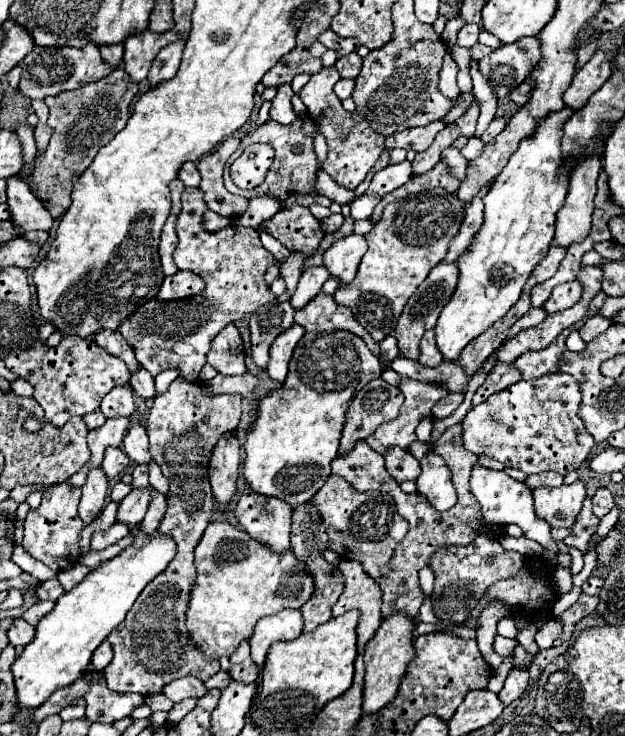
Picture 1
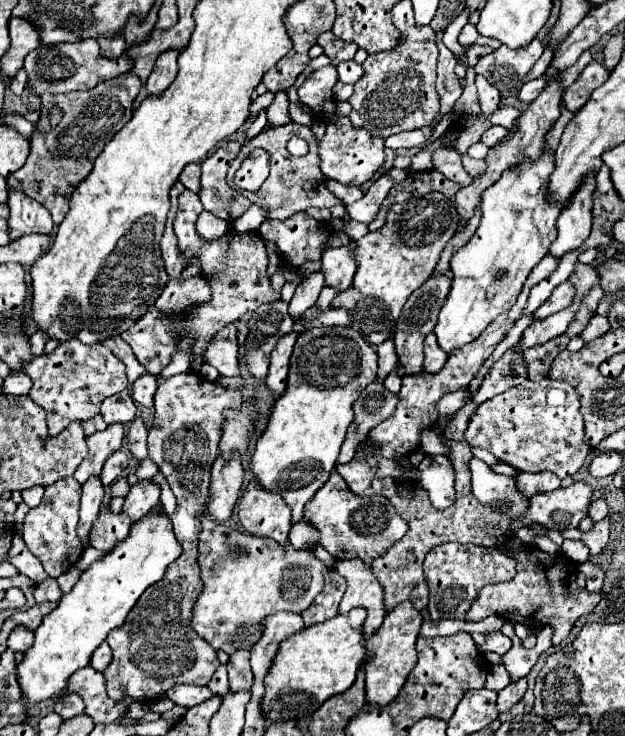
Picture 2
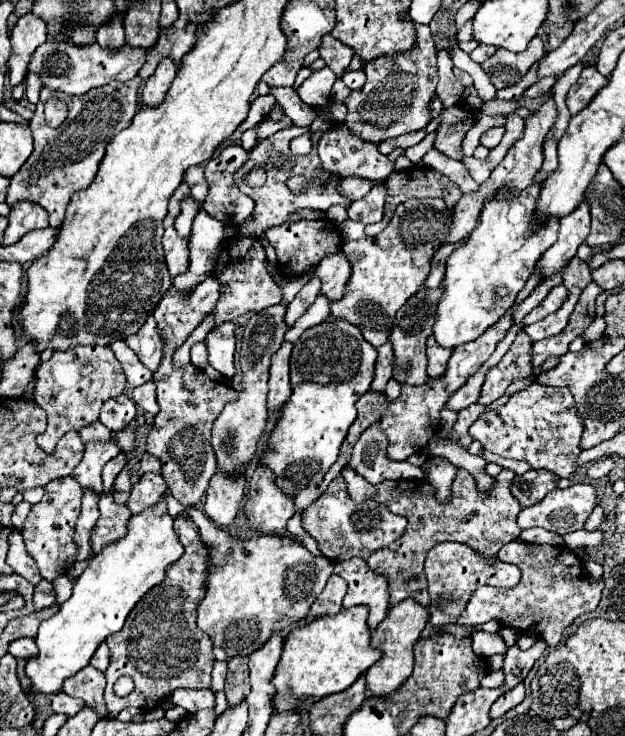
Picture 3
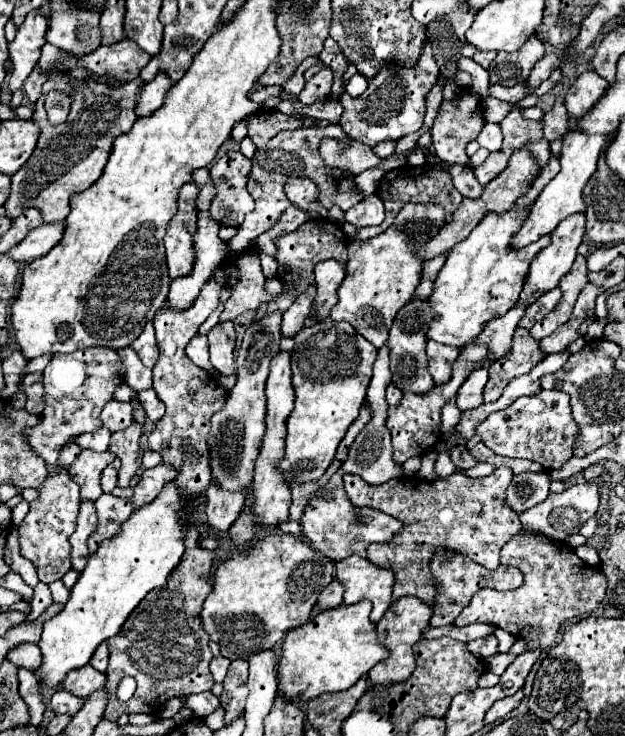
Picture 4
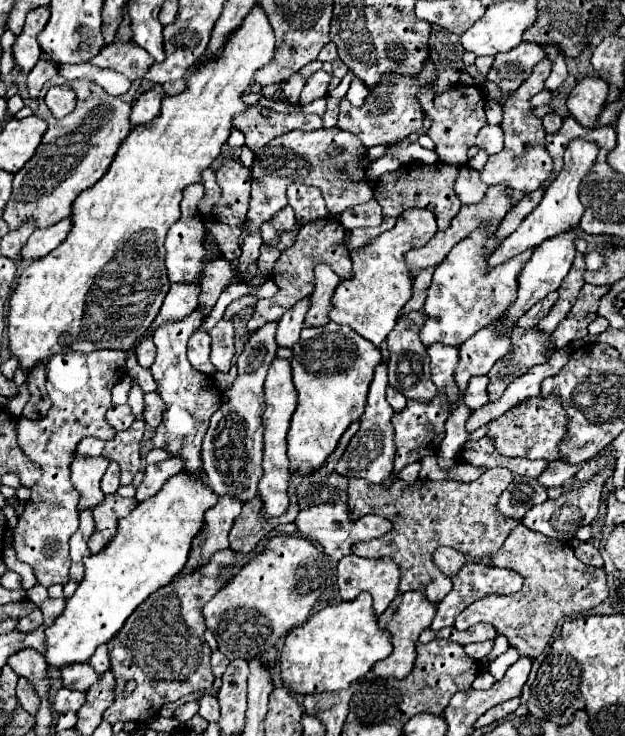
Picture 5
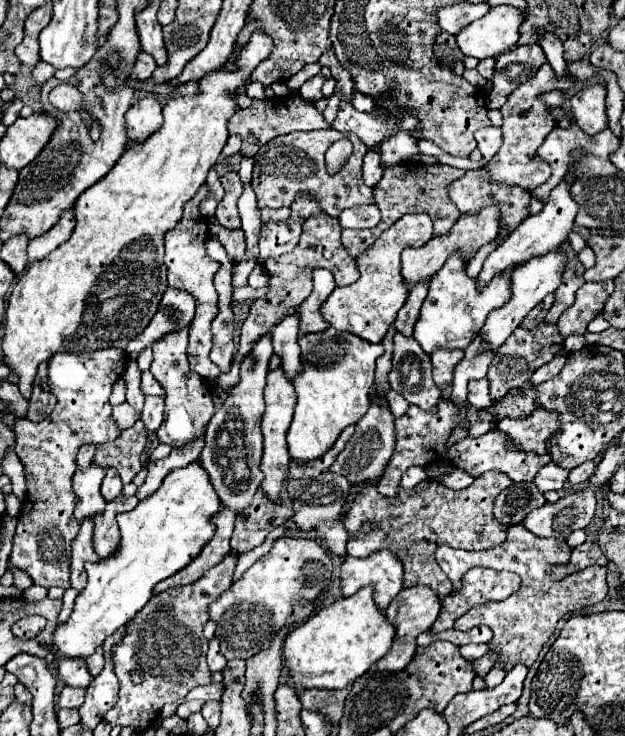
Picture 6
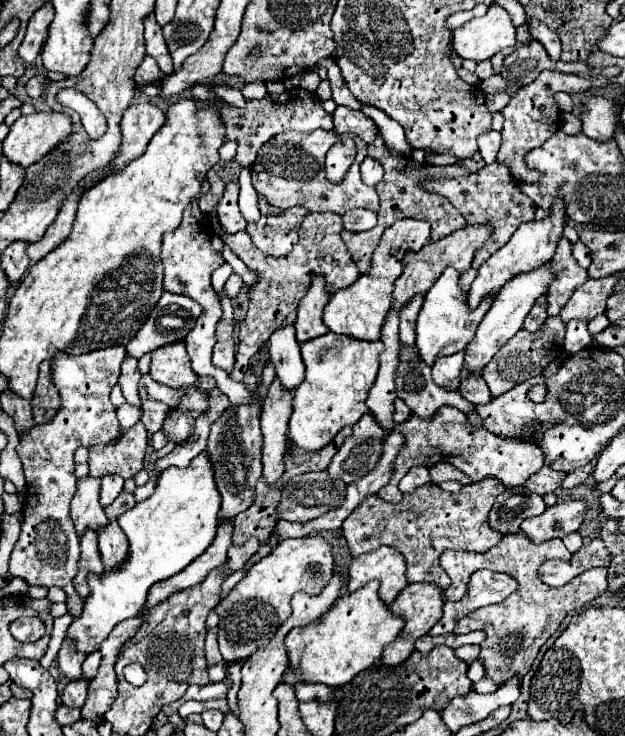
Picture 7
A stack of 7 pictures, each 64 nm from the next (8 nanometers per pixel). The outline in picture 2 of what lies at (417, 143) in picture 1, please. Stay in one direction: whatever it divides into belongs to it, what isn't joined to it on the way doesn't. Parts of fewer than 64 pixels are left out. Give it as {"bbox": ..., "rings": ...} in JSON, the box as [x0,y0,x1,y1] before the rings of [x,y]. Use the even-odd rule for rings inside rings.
{"bbox":[386,126,434,150],"rings":[[[428,126],[428,128],[420,128],[416,132],[402,132],[402,134],[390,136],[390,138],[386,138],[386,148],[392,148],[392,150],[418,148],[418,146],[426,144],[426,140],[432,136],[432,132],[434,132],[434,126]]]}

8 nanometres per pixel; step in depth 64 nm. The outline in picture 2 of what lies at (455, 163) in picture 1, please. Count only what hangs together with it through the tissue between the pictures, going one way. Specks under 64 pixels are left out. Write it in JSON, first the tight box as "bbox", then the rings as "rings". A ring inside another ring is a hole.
{"bbox":[432,148,472,186],"rings":[[[438,148],[432,156],[432,164],[436,170],[440,170],[446,178],[458,182],[460,186],[468,186],[472,182],[472,176],[462,166],[462,156],[456,148]]]}

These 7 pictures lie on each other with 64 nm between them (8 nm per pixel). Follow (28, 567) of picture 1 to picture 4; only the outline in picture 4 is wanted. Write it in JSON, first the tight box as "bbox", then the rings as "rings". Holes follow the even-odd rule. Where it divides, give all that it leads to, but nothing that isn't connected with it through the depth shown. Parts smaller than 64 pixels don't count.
{"bbox":[6,528,38,586],"rings":[[[12,528],[10,536],[8,536],[8,542],[6,542],[6,564],[22,576],[22,580],[28,584],[28,586],[36,586],[38,584],[38,574],[36,574],[36,568],[30,560],[26,560],[22,554],[20,554],[20,542],[18,542],[18,530]]]}

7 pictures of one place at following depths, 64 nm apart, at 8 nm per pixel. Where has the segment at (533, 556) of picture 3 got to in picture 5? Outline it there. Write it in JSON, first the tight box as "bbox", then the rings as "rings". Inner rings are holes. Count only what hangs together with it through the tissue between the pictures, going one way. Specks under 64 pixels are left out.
{"bbox":[454,526,608,658],"rings":[[[516,526],[510,532],[510,536],[502,544],[500,552],[490,560],[490,564],[498,566],[498,568],[514,568],[516,572],[520,572],[524,576],[522,590],[516,592],[516,594],[508,594],[508,596],[484,596],[480,600],[476,600],[464,612],[458,614],[458,618],[454,622],[454,628],[466,630],[468,626],[478,624],[478,622],[492,624],[496,628],[496,632],[508,636],[510,646],[518,648],[520,656],[536,658],[538,654],[542,654],[542,650],[550,644],[552,634],[554,634],[554,630],[556,630],[560,620],[566,620],[566,618],[572,618],[572,616],[578,616],[578,614],[586,614],[590,608],[598,606],[608,596],[604,568],[582,564],[574,556],[574,550],[572,550],[570,542],[552,540],[552,538],[548,538],[548,536],[540,534],[540,532],[532,532],[532,530],[524,528],[524,526]]]}

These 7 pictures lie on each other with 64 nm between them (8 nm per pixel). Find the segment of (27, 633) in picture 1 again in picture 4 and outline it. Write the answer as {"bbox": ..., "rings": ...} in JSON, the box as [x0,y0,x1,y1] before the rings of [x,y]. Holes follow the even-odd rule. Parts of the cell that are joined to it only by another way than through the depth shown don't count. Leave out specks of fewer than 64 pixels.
{"bbox":[8,644,42,670],"rings":[[[18,644],[16,648],[12,648],[12,652],[8,652],[8,660],[14,662],[16,666],[24,666],[24,668],[32,670],[32,668],[40,666],[42,654],[36,644]]]}

